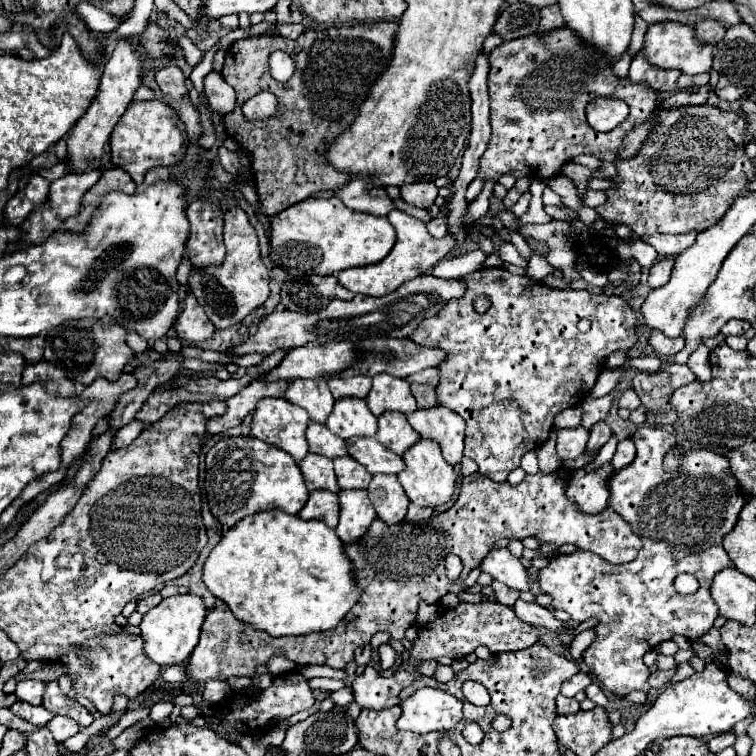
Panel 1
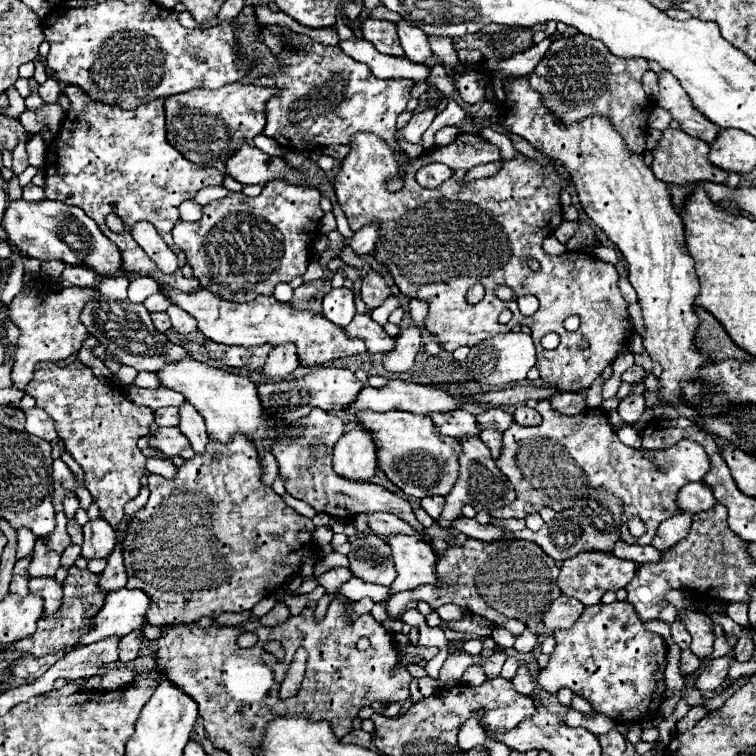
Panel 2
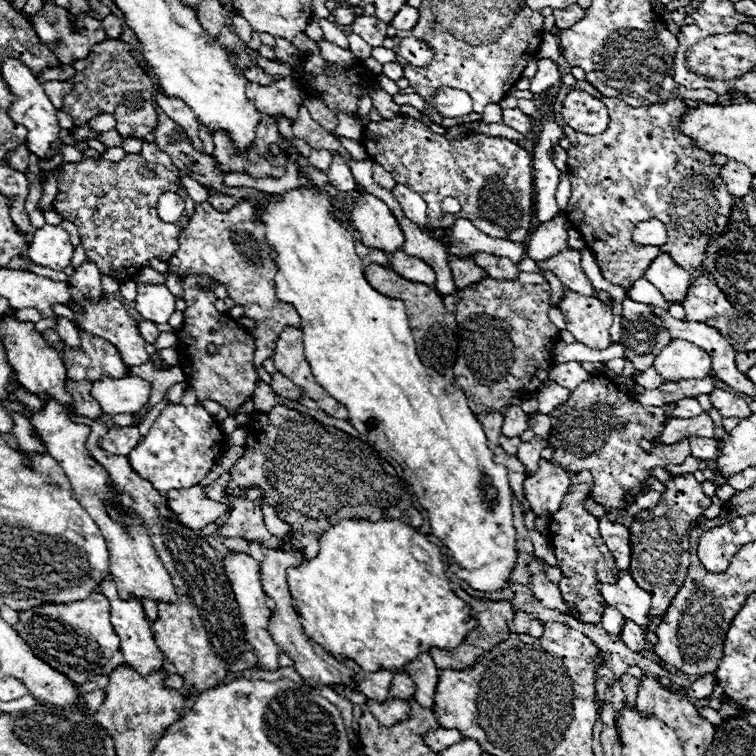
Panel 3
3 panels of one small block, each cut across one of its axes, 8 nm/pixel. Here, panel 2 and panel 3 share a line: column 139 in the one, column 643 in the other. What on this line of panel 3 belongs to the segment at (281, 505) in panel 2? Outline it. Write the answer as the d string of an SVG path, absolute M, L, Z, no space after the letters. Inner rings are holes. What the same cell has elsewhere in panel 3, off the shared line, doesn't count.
M692 474L676 476L664 484L666 492L662 494L656 508L636 514L636 520L630 526L630 574L636 584L652 596L650 616L662 616L682 588L690 566L688 524L700 518L704 508L712 504L712 500L702 492L702 484Z

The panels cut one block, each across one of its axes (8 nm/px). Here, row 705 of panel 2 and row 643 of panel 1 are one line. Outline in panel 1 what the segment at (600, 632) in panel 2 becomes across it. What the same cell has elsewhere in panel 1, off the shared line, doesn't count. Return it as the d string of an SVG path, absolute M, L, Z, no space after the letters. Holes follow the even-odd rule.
M640 426L632 436L632 442L636 444L634 462L614 472L608 478L606 486L610 490L608 506L614 508L614 512L622 518L628 518L634 532L640 532L640 554L632 562L620 566L612 566L598 554L588 554L582 550L576 550L572 554L556 554L548 560L548 566L538 572L536 580L540 592L552 596L552 606L558 610L566 610L574 622L586 622L588 618L598 620L598 624L594 626L596 638L584 650L584 662L598 678L600 686L616 696L634 690L650 690L650 668L642 662L642 656L648 650L658 648L664 640L672 640L676 634L686 638L700 638L714 626L714 620L718 618L718 608L708 588L716 572L732 566L732 560L722 546L722 536L734 528L736 518L748 500L748 496L740 492L738 482L730 472L730 464L722 454L716 454L712 450L688 450L688 454L684 456L682 472L666 474L662 470L662 458L666 450L670 450L676 442L672 432L664 428ZM680 572L690 572L698 578L700 588L696 594L680 596L674 590L674 578Z

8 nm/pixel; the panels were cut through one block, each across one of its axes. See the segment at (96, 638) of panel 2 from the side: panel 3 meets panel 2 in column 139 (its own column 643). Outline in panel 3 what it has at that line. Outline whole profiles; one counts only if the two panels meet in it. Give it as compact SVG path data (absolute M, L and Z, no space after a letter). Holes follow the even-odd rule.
M620 572L616 584L600 584L600 594L614 606L626 620L632 620L640 628L650 626L650 594L642 590L630 574Z

